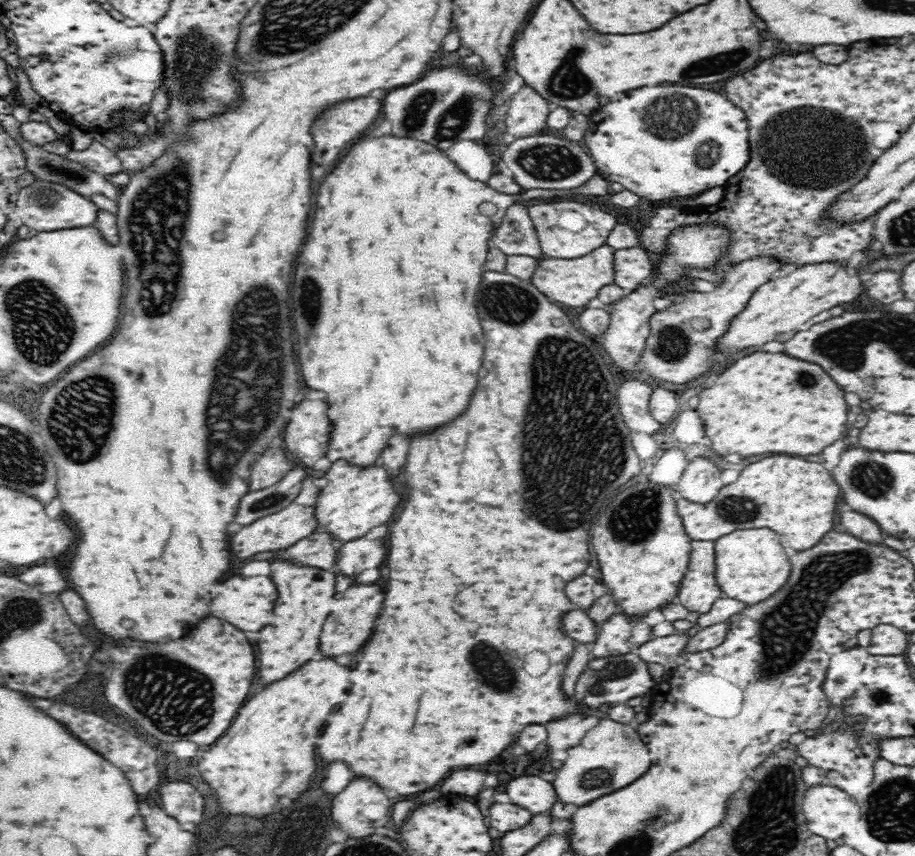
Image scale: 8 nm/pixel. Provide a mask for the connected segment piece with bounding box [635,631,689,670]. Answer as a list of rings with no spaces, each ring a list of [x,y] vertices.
[[[684,631],[672,636],[664,636],[649,640],[636,648],[636,654],[646,663],[662,664],[666,670],[676,665],[682,647],[689,638],[684,637]]]

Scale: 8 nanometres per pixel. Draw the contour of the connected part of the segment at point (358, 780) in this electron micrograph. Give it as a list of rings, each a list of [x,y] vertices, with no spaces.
[[[354,776],[350,784],[339,790],[332,800],[334,823],[342,825],[348,835],[363,837],[376,832],[380,826],[389,826],[392,819],[392,804],[386,792],[368,776]]]

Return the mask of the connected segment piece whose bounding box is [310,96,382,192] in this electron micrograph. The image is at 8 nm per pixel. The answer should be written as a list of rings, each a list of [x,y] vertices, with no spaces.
[[[362,96],[356,100],[344,100],[340,104],[332,104],[324,108],[324,112],[312,122],[310,136],[314,140],[312,148],[312,164],[310,164],[310,180],[312,180],[312,190],[318,190],[318,184],[324,180],[324,176],[334,168],[334,164],[340,160],[340,154],[370,126],[370,122],[378,116],[382,110],[382,104],[378,98],[372,96]]]

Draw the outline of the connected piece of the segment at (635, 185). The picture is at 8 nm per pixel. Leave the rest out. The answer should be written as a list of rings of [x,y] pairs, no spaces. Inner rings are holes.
[[[688,86],[638,88],[612,98],[612,102],[588,117],[588,128],[581,143],[589,151],[600,176],[608,182],[622,184],[625,190],[640,198],[654,200],[653,203],[667,198],[695,197],[708,189],[724,186],[747,165],[750,158],[749,130],[744,111],[726,96],[710,90]],[[684,98],[692,98],[696,110],[684,108],[684,112],[676,114],[676,110],[684,106]]]

